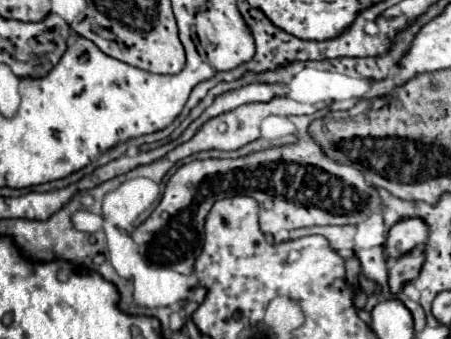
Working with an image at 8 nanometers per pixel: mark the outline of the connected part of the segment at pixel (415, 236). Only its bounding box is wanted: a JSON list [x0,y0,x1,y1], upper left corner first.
[385,217,429,259]

